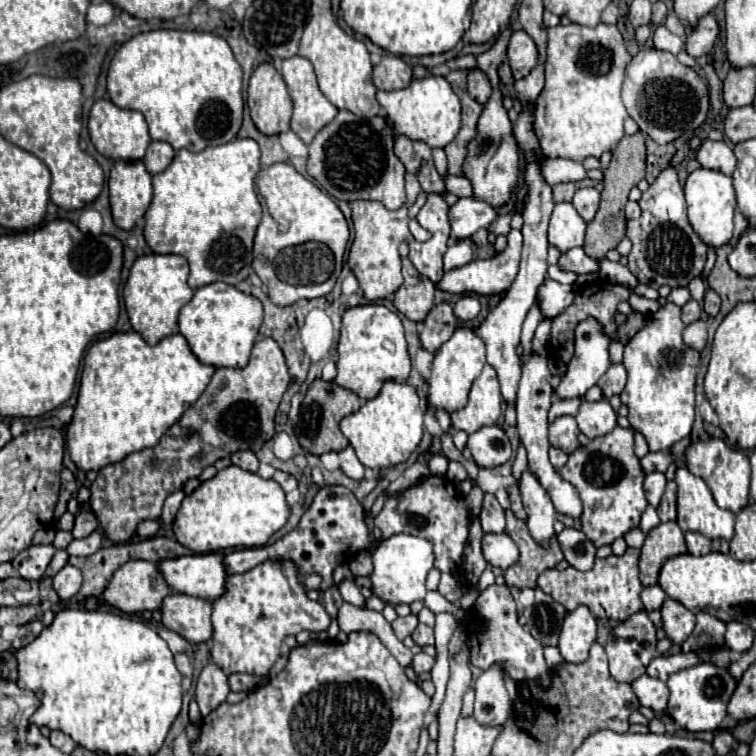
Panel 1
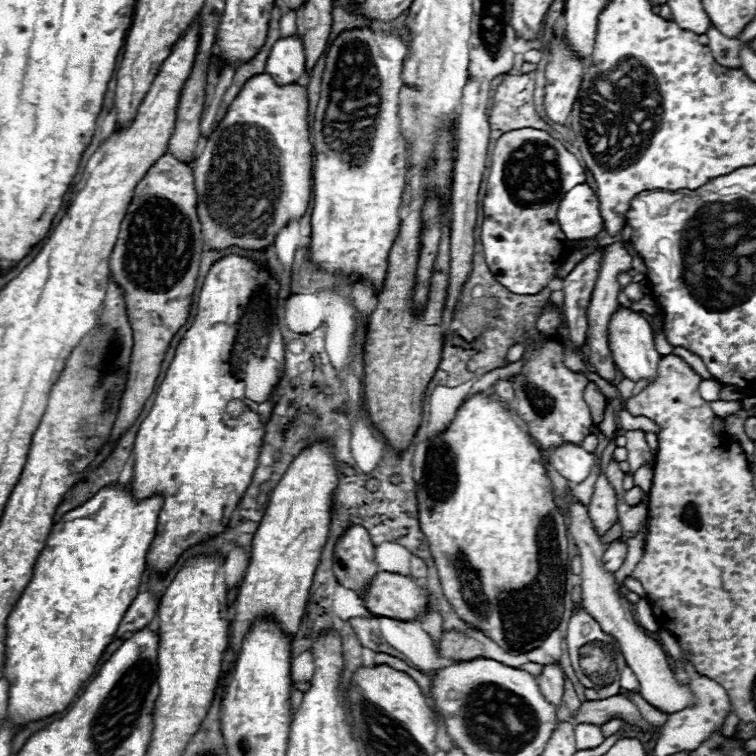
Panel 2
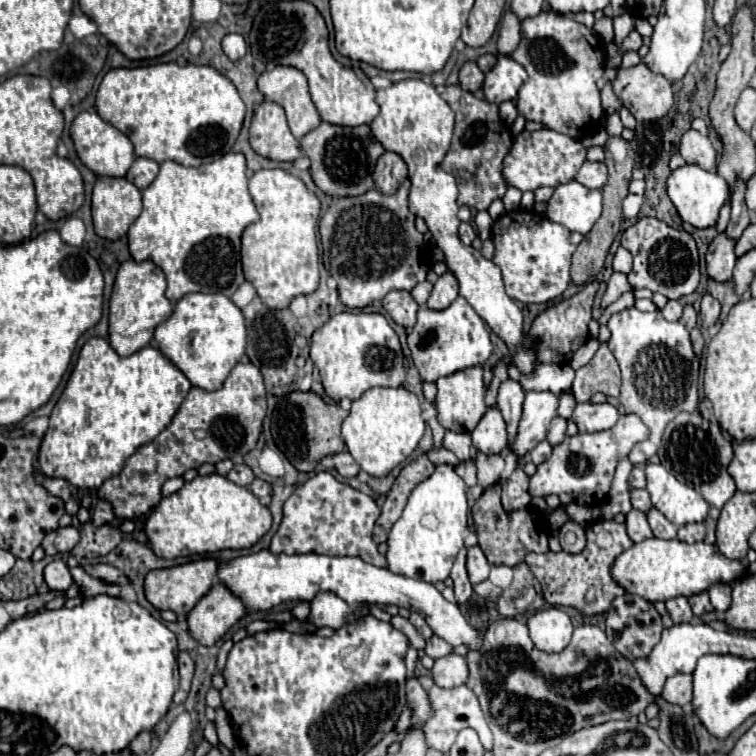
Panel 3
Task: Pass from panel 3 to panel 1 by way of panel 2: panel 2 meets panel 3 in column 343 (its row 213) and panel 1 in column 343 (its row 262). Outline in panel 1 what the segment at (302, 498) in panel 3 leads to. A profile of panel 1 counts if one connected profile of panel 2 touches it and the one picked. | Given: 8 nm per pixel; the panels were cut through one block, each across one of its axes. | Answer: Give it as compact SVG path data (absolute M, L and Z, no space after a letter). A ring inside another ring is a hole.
M324 486L318 490L316 498L312 500L312 506L302 516L298 528L288 532L284 538L280 538L270 546L244 548L244 550L234 550L224 554L226 574L248 572L270 558L288 558L296 562L302 574L312 574L312 572L320 574L322 576L320 590L328 590L330 586L334 586L332 572L338 568L340 560L344 562L354 552L370 548L370 536L368 536L368 526L364 518L366 518L366 512L350 490L346 490L344 486Z

